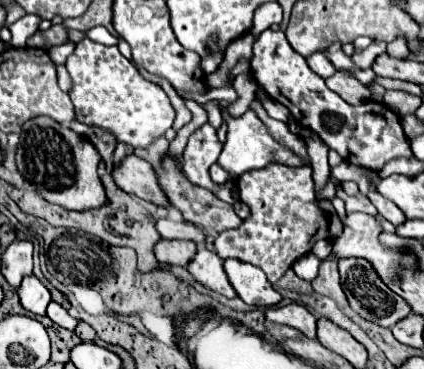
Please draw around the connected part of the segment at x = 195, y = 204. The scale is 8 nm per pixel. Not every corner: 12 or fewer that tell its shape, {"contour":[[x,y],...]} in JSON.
{"contour":[[167,154],[155,168],[171,208],[207,232],[239,228],[231,204],[191,184]]}

